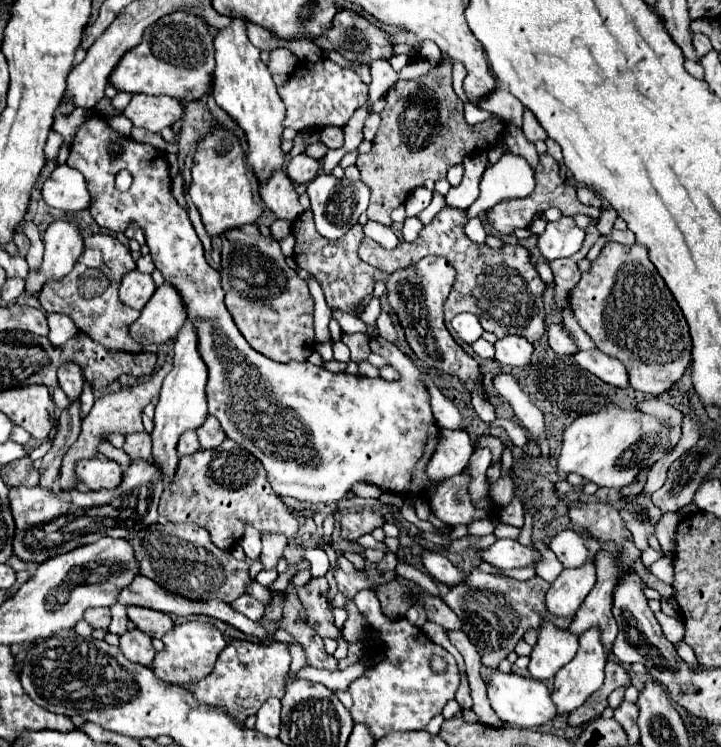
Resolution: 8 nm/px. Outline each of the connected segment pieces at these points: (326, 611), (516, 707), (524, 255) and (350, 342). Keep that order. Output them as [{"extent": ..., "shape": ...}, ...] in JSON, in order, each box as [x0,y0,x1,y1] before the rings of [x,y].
[{"extent":[298,578,340,636],"shape":[[[310,578],[304,586],[298,588],[298,598],[306,608],[308,622],[316,628],[320,636],[338,636],[340,630],[334,626],[332,610],[326,604],[326,578]]]},{"extent":[486,670,556,728],"shape":[[[494,670],[492,676],[486,680],[486,688],[488,688],[488,698],[494,712],[508,726],[538,728],[538,726],[550,724],[556,718],[556,706],[544,682],[538,682],[530,676],[516,676],[514,672],[504,674],[500,670]]]},{"extent":[358,206,546,342],"shape":[[[446,206],[442,212],[434,216],[434,220],[428,226],[420,230],[414,242],[402,240],[394,250],[386,250],[378,242],[364,238],[358,254],[364,262],[384,272],[394,272],[398,268],[412,266],[422,256],[444,256],[456,268],[456,282],[444,304],[446,322],[450,322],[460,312],[472,312],[480,318],[484,330],[494,332],[498,338],[508,334],[520,334],[528,338],[528,342],[540,340],[544,332],[542,294],[546,284],[542,282],[536,266],[530,260],[528,248],[522,244],[514,244],[504,246],[500,250],[492,250],[486,244],[476,244],[464,232],[466,222],[466,210]]]},{"extent":[342,334,371,362],"shape":[[[342,334],[342,342],[350,348],[352,362],[367,360],[368,355],[371,353],[370,339],[363,334]]]}]

